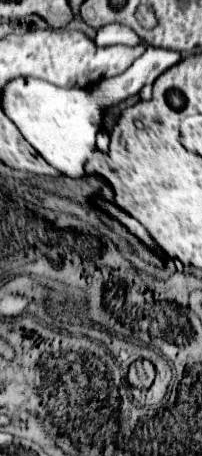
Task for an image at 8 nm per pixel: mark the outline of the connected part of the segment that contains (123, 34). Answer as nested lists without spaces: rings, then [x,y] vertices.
[[[110,23],[98,29],[96,35],[98,45],[112,45],[112,43],[126,43],[126,45],[138,45],[140,37],[126,25],[120,23]]]

